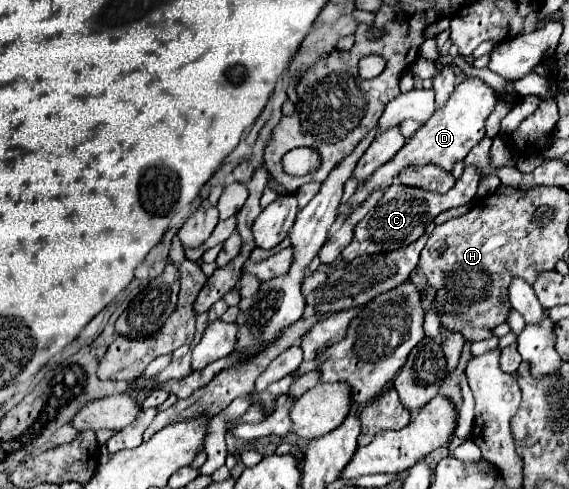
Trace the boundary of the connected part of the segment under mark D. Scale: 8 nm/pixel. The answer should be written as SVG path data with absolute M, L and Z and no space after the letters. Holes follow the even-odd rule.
M466 78L464 82L460 82L456 86L456 90L452 92L452 96L448 98L446 106L436 112L428 124L424 124L418 132L412 134L412 138L408 140L408 144L390 160L386 162L378 172L374 172L366 182L364 186L358 188L358 180L353 176L349 178L344 185L344 192L341 199L341 204L348 201L348 204L340 206L338 208L338 214L348 214L350 208L354 208L356 204L364 202L372 190L378 190L378 188L388 188L394 180L394 176L398 176L398 172L406 166L412 166L412 164L426 164L426 162L434 162L438 166L442 166L444 170L452 170L452 164L456 160L464 160L466 154L484 138L486 130L484 130L484 124L488 120L488 114L494 110L498 102L498 94L494 88L490 88L484 80L480 78ZM354 194L354 196L352 196ZM352 196L352 198L350 198Z

